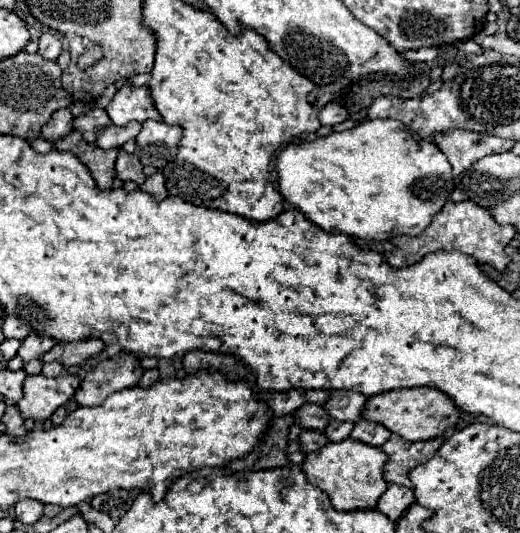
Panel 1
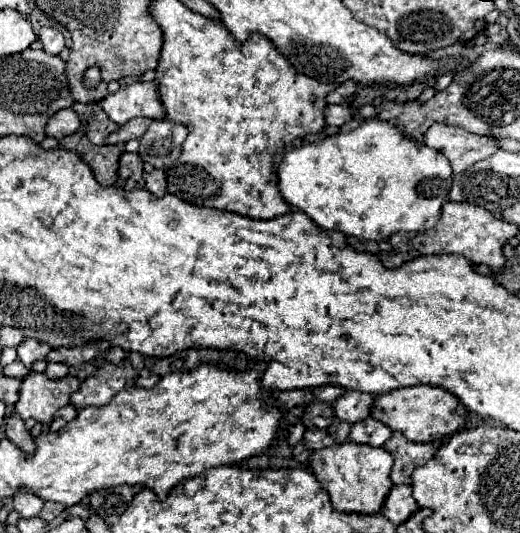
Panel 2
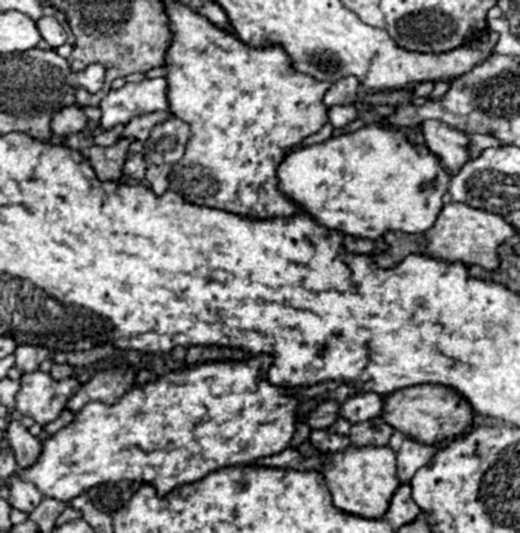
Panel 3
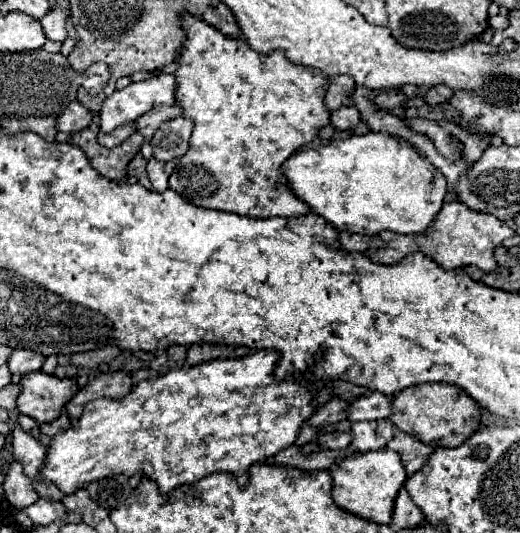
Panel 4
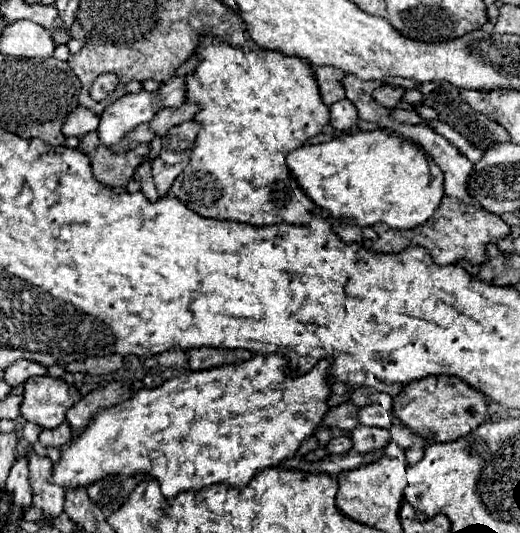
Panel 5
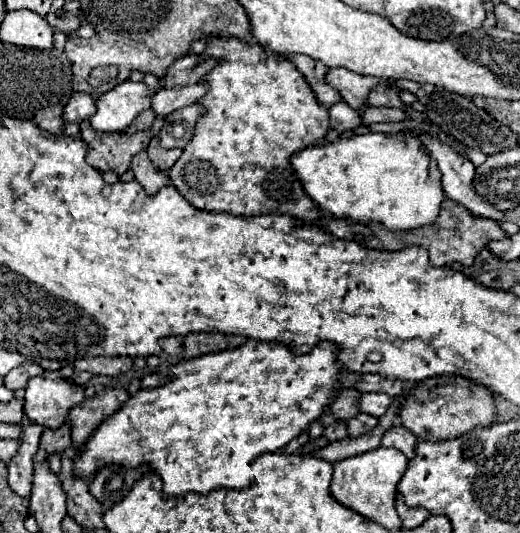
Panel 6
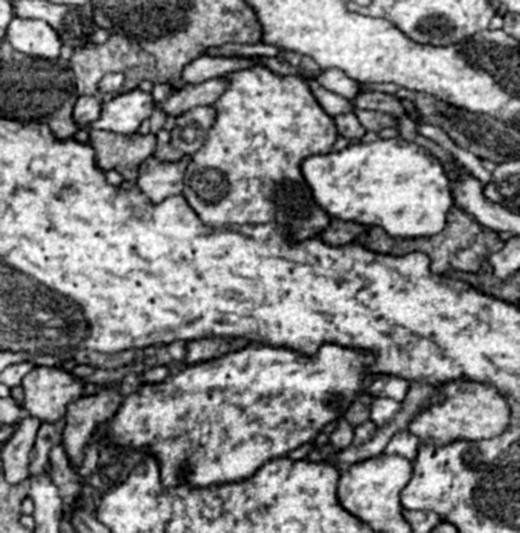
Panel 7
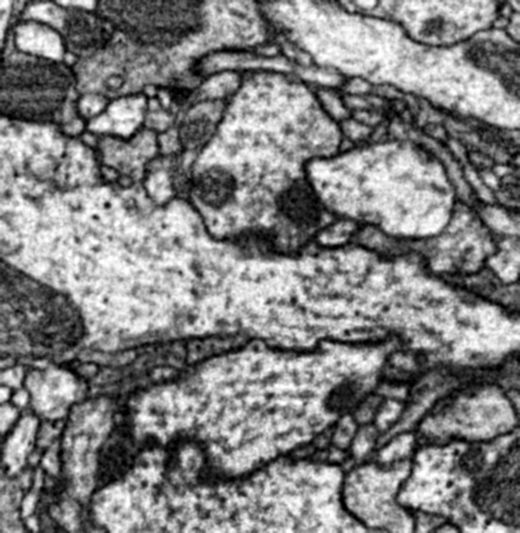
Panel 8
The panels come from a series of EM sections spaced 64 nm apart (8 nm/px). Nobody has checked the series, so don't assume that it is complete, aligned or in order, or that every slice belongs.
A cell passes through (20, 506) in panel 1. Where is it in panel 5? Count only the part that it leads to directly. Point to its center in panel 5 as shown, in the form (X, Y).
(18, 485)

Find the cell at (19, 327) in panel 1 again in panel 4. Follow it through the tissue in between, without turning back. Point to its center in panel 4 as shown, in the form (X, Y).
(2, 354)

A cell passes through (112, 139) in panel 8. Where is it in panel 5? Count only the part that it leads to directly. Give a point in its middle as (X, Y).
(113, 169)

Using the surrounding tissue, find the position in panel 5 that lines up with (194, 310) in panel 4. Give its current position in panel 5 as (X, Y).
(196, 316)

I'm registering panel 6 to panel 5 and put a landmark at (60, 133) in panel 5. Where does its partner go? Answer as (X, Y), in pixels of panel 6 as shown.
(54, 121)

